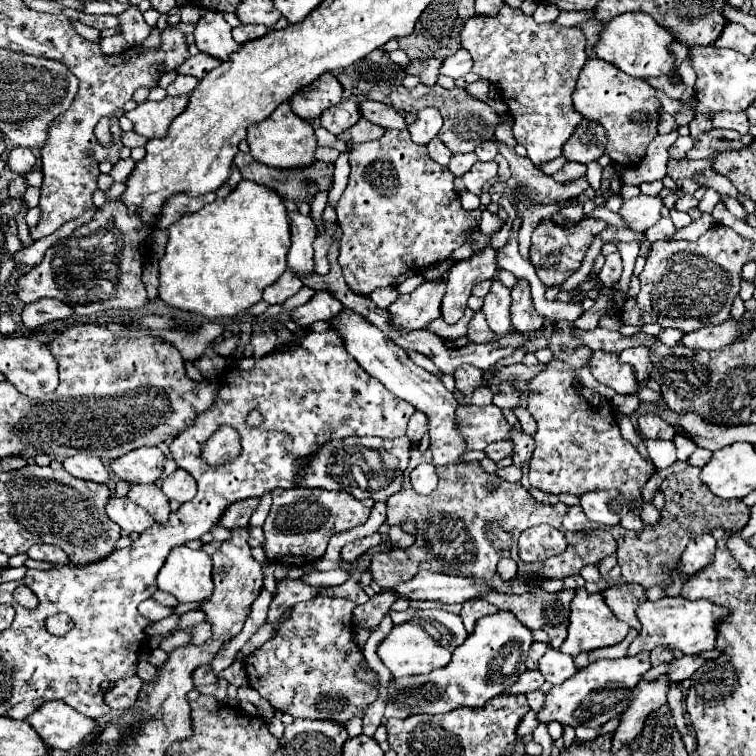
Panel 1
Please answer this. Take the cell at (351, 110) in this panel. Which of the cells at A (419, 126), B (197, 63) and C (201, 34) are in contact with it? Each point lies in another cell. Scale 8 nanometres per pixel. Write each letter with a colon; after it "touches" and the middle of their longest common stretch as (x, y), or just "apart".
A: apart
B: apart
C: apart

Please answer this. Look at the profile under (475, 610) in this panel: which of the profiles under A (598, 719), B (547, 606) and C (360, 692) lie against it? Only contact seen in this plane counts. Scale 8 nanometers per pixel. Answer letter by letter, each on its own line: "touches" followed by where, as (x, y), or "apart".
A: apart
B: touches (492, 604)
C: apart

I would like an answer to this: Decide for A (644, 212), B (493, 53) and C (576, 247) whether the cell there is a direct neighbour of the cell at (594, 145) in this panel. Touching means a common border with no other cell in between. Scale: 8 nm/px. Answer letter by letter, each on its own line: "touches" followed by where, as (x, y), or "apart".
A: apart
B: touches (571, 134)
C: apart

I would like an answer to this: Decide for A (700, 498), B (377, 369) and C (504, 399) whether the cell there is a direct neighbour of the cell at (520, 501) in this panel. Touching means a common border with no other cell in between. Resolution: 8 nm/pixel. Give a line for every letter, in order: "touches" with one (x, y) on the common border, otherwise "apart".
A: touches (614, 539)
B: touches (450, 464)
C: apart

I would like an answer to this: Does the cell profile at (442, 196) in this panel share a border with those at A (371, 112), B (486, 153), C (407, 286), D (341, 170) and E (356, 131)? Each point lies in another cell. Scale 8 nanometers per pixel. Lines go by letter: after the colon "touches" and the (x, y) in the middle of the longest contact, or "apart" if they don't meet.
A: touches (396, 129)
B: apart
C: touches (408, 277)
D: touches (347, 179)
E: touches (368, 140)

